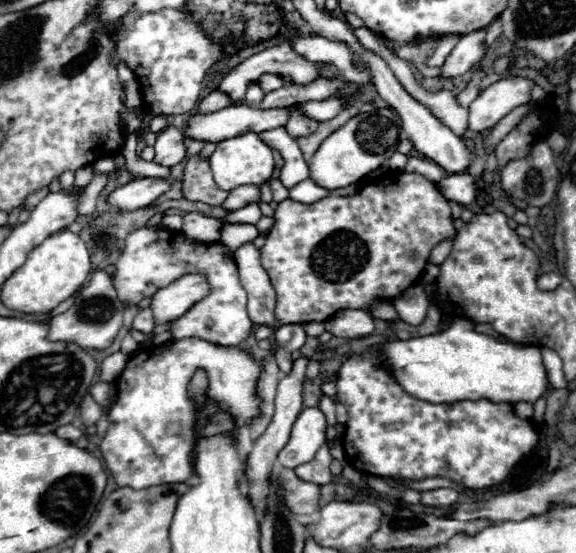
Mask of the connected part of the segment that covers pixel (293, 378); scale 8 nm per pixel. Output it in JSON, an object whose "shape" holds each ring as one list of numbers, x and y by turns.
{"shape":[[299,358,293,364,293,370,283,376,283,380,277,384,277,396,275,396,275,416,269,424,269,428,263,432,263,436,257,440,257,444,253,446,249,458,247,458,247,480,249,480,249,498,255,504,255,508,259,512,265,512,267,508,267,498,269,498,269,480,277,468,277,454,281,452,281,448,287,444,289,434,291,434,291,426,295,422,295,418,299,416,299,412,303,410,301,406,301,388,303,388,303,380,305,380,305,368,307,368,307,358]]}

